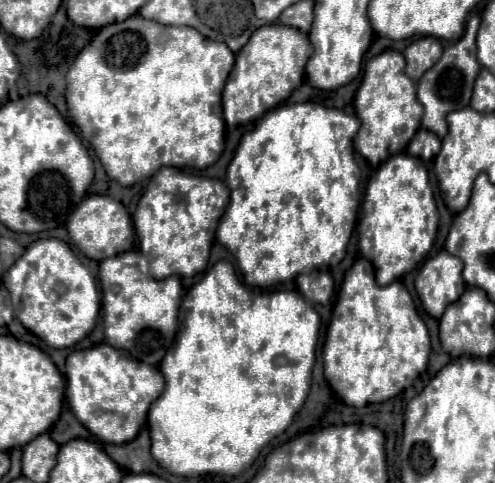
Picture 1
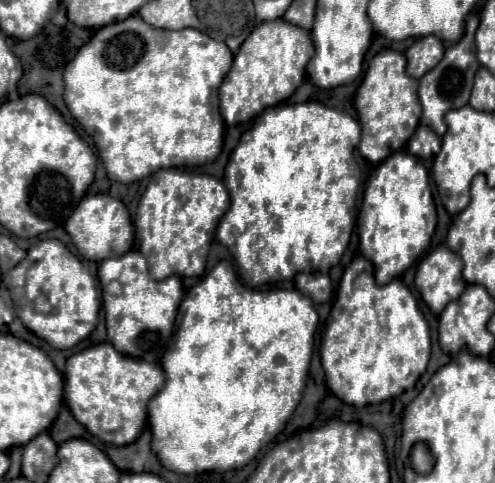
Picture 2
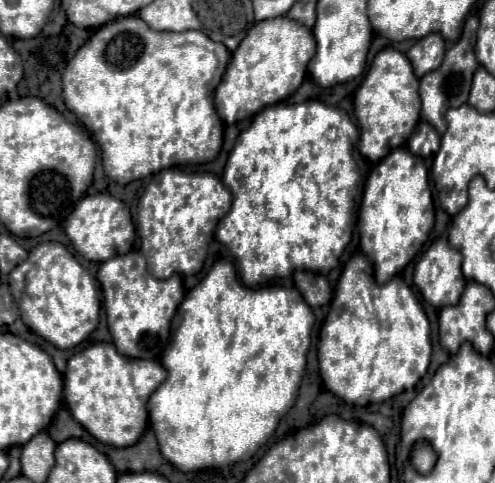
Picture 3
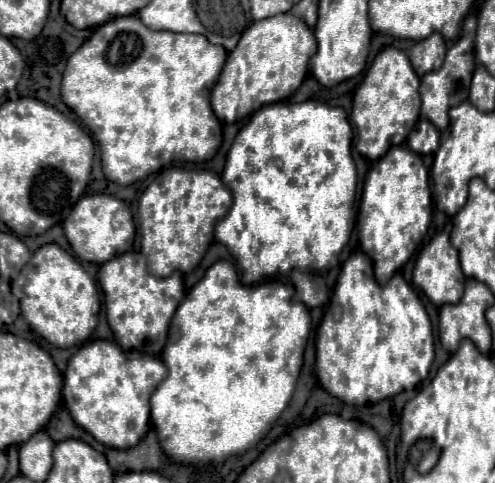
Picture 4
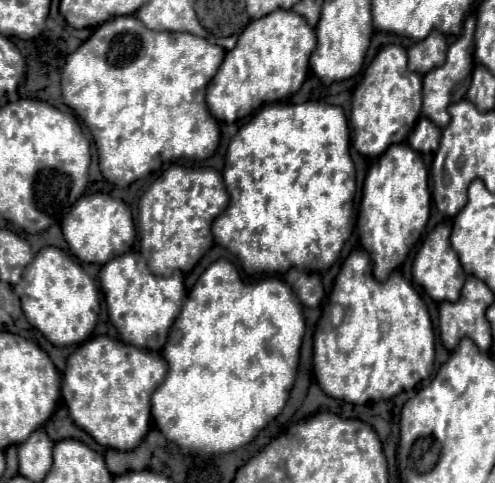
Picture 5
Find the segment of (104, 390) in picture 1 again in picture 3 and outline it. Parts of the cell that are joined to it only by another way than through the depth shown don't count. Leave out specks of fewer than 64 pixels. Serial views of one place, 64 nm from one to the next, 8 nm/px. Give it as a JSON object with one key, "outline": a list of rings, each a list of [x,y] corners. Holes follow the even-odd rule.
{"outline":[[[96,342],[68,360],[63,397],[72,416],[100,442],[118,448],[132,446],[148,424],[148,396],[166,380],[164,366],[154,360],[122,356],[114,344]]]}

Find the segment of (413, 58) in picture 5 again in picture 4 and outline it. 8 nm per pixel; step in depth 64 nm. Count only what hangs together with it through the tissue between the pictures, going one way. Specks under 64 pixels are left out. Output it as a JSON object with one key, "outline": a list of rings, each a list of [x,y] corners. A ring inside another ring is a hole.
{"outline":[[[438,32],[416,42],[408,54],[410,64],[418,76],[424,76],[424,74],[440,68],[440,64],[444,62],[444,56],[446,56],[446,44],[444,44],[442,34],[438,34]]]}

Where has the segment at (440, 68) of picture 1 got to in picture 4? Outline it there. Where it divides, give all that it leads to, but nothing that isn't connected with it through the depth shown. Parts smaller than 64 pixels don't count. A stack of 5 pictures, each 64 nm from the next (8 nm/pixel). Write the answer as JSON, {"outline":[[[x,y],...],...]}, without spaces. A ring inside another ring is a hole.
{"outline":[[[470,14],[464,20],[462,36],[456,40],[456,44],[448,50],[442,68],[428,72],[422,76],[420,82],[421,114],[420,119],[428,118],[440,132],[448,128],[448,110],[456,104],[462,104],[468,100],[468,90],[470,90],[470,80],[472,72],[476,68],[476,58],[474,58],[474,36],[476,36],[476,16]]]}

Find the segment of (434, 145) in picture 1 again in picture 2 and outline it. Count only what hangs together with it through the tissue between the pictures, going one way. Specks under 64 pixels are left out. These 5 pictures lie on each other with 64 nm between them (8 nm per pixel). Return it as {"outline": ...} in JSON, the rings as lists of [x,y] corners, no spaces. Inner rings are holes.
{"outline":[[[418,126],[416,136],[408,142],[408,152],[418,158],[432,158],[436,156],[441,149],[441,138],[436,136],[428,126]]]}

